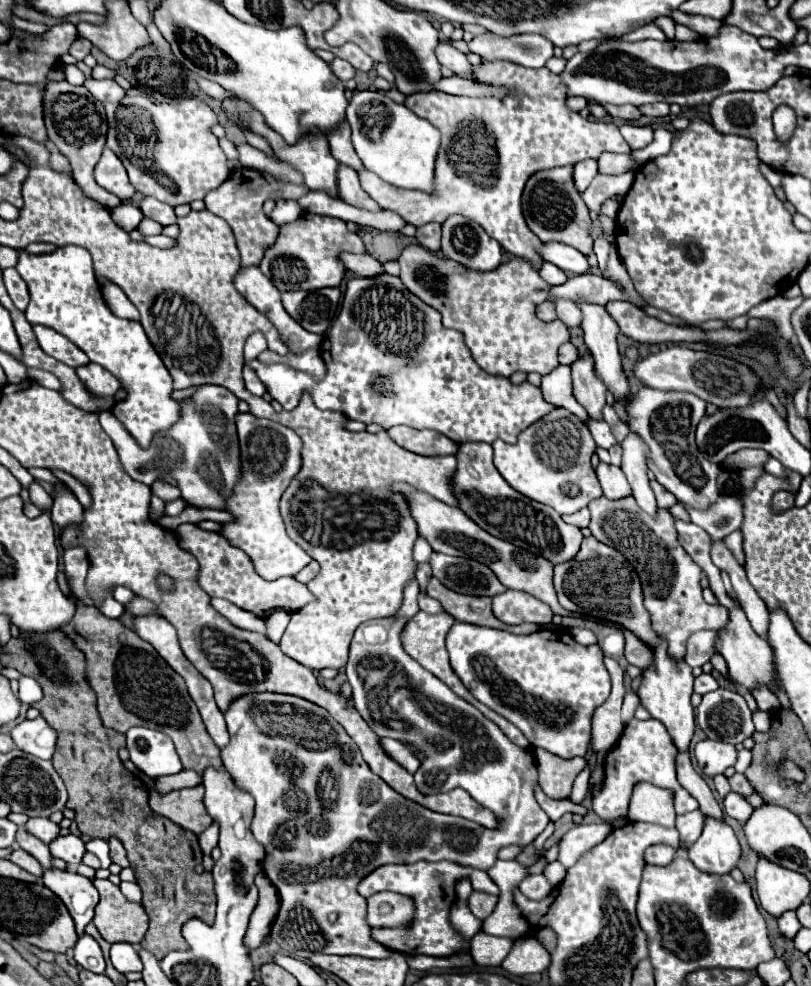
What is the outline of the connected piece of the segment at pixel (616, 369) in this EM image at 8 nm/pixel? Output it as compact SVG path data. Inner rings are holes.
M576 302L576 306L582 310L582 332L584 332L584 342L588 346L588 350L594 356L596 362L596 374L602 378L602 382L606 384L606 388L618 398L618 400L626 400L628 398L628 380L622 372L622 364L620 364L620 354L618 354L618 342L616 336L620 332L618 324L614 322L614 318L608 314L608 310L600 304L590 304L590 302Z

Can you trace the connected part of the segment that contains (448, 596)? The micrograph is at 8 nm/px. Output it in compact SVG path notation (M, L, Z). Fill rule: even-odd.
M430 578L426 586L426 594L436 598L442 608L452 614L456 620L466 622L466 624L476 624L476 626L486 626L486 628L496 628L496 630L506 630L512 634L532 634L538 630L536 624L518 624L518 626L508 626L500 622L492 614L492 600L490 598L478 598L478 596L466 596L452 592L440 584L440 580Z

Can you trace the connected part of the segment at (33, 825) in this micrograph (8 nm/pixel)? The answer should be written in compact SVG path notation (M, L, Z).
M30 818L24 828L46 844L50 844L52 840L56 840L60 836L60 826L48 818Z

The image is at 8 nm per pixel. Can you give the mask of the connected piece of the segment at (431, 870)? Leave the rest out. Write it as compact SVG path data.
M448 860L442 862L414 862L414 864L384 864L370 872L370 876L362 878L358 884L358 894L364 898L370 898L376 892L390 890L398 892L402 896L408 896L414 900L414 916L412 922L404 928L372 928L372 938L396 952L402 954L426 954L426 956L452 956L458 952L468 952L470 942L462 938L450 924L450 908L456 902L456 884L460 880L468 878L474 890L486 892L486 894L500 894L498 886L492 882L492 878L484 870L476 870L470 866L454 864Z

